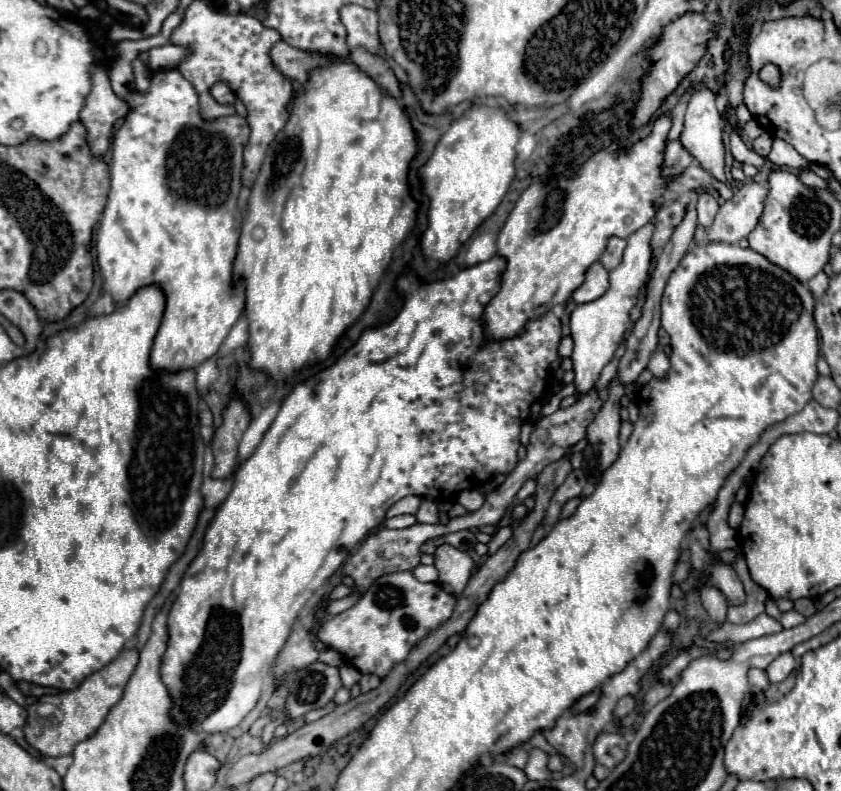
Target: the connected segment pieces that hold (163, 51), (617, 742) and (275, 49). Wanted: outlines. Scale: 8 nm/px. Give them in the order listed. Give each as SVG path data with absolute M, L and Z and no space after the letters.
M164 45L148 51L148 65L150 69L176 69L180 65L180 59L184 57L186 49L178 45Z
M600 733L594 743L594 757L600 765L614 769L626 755L626 739L620 733Z
M276 41L272 45L270 51L270 59L274 63L274 67L288 79L296 79L300 83L304 83L310 75L310 71L322 63L326 63L326 57L322 55L312 55L312 53L304 53L298 51L294 47L290 47L284 41Z

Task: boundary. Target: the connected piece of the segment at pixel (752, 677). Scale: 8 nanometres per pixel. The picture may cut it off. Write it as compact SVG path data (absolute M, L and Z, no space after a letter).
M752 669L748 671L748 681L750 681L750 691L754 695L760 695L762 691L766 691L770 687L770 681L768 681L768 675L766 671L762 669Z

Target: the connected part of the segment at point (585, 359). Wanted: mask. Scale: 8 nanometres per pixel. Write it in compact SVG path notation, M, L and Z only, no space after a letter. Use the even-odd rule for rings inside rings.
M652 223L646 227L638 229L628 237L628 245L624 249L622 263L610 271L610 287L608 291L598 297L596 301L576 305L576 309L570 315L570 337L574 341L574 351L572 351L572 371L574 371L574 387L576 387L576 397L586 395L594 383L598 381L602 369L606 363L614 357L614 351L628 327L630 321L630 309L638 301L638 291L644 285L648 277L648 267L652 259L652 249L650 249L650 237L652 237Z

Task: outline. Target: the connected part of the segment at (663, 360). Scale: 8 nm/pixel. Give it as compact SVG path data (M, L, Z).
M662 349L654 351L654 355L652 355L650 363L648 363L648 371L650 371L654 377L660 379L660 377L664 377L664 375L668 373L668 369L670 369L670 361L668 361L666 353L664 353Z

